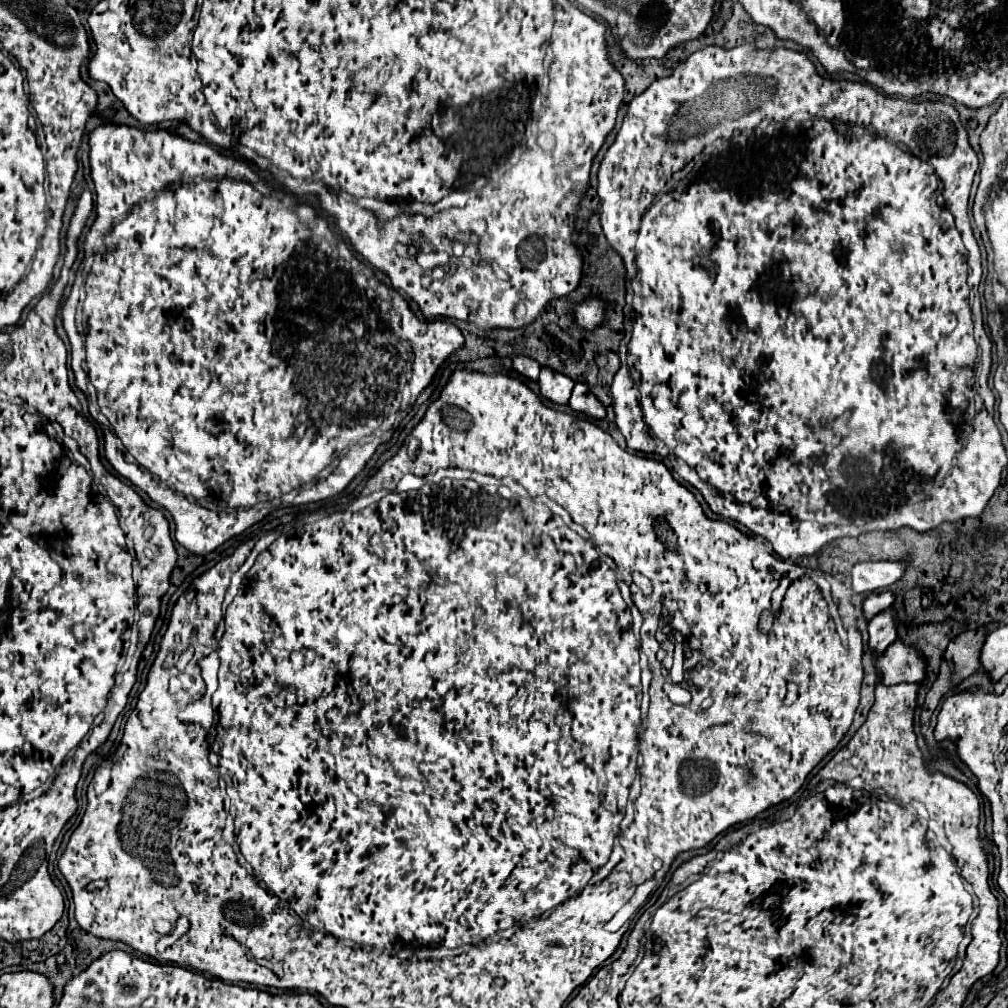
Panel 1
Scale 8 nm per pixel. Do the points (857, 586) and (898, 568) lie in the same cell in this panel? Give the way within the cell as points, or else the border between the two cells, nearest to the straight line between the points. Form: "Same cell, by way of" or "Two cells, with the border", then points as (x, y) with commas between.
Same cell, by way of (874, 581)

